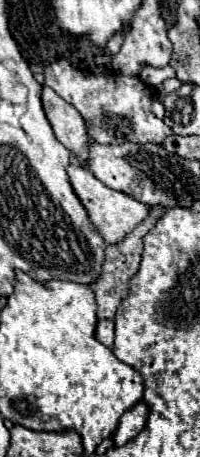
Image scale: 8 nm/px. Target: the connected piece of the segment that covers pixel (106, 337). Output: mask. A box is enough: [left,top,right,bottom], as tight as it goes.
[97,319,115,347]

